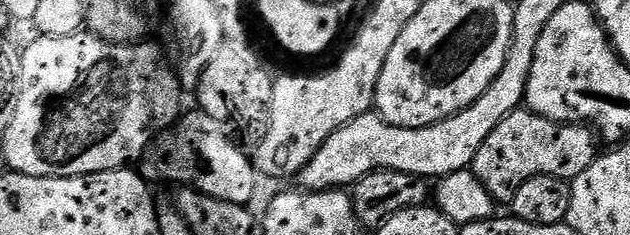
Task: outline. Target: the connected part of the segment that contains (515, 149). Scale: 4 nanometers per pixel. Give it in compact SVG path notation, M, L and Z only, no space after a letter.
M519 108L492 128L492 136L488 136L488 140L480 144L480 152L476 152L472 169L493 195L495 203L502 204L509 203L516 188L520 188L524 180L532 180L532 176L547 174L573 180L593 164L599 153L599 139L589 125L553 122L533 114L529 108Z

